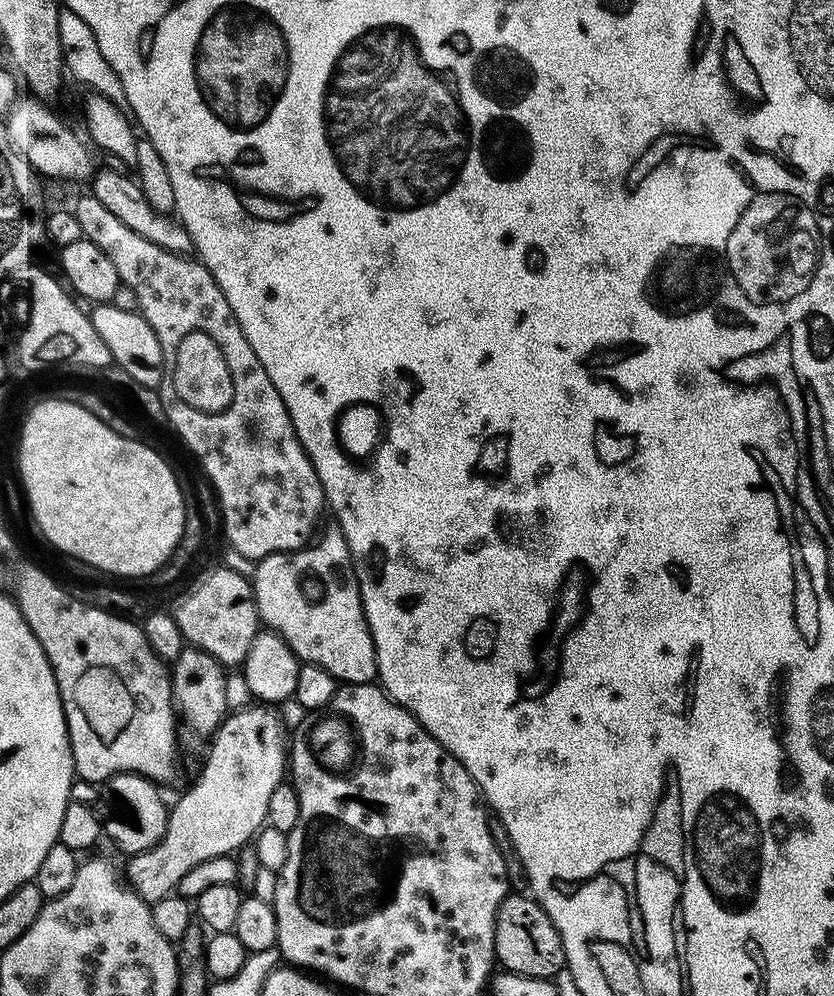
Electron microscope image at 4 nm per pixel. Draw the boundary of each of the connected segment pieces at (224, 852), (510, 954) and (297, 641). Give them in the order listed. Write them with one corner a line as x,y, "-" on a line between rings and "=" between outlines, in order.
248,707
233,711
220,723
220,729
207,745
208,757
200,768
200,777
177,798
176,805
171,805
166,834
162,839
150,850
127,857
127,883
149,906
173,895
179,889
182,878
188,871
194,870
198,862
239,853
247,845
244,843
248,839
249,843
265,827
266,806
270,803
270,794
274,794
274,790
286,776
286,725
275,707
=
509,894
496,911
494,950
499,967
505,972
522,974
530,978
552,980
566,966
562,938
550,922
550,914
531,895
=
329,524
324,537
320,541
317,539
311,546
305,546
296,552
270,554
255,565
256,573
251,573
250,579
256,609
261,621
271,631
280,633
290,650
294,650
296,657
303,663
322,666
322,670
326,670
336,681
344,684
371,684
377,679
376,651
362,606
356,569
339,524

